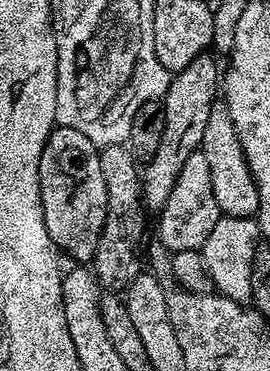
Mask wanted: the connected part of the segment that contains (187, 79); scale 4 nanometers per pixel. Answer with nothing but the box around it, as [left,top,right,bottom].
[141,55,221,211]

